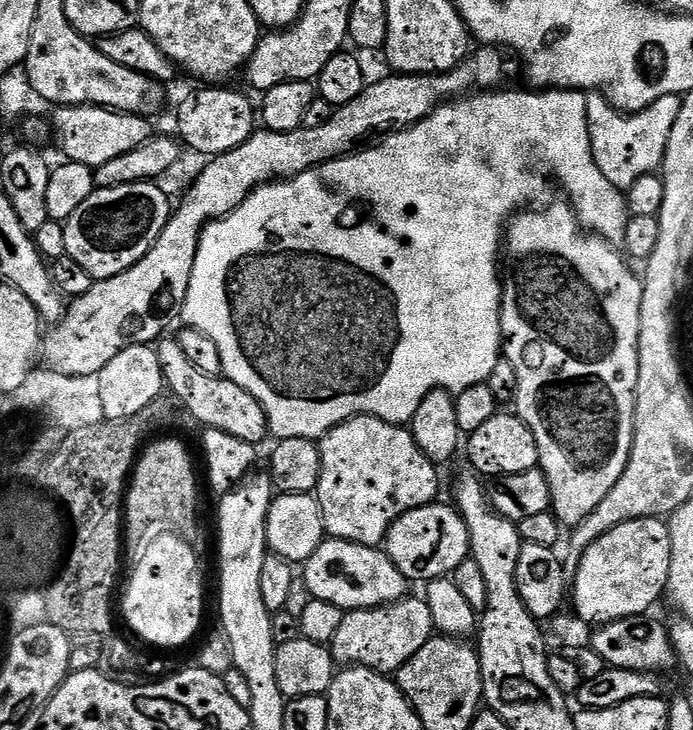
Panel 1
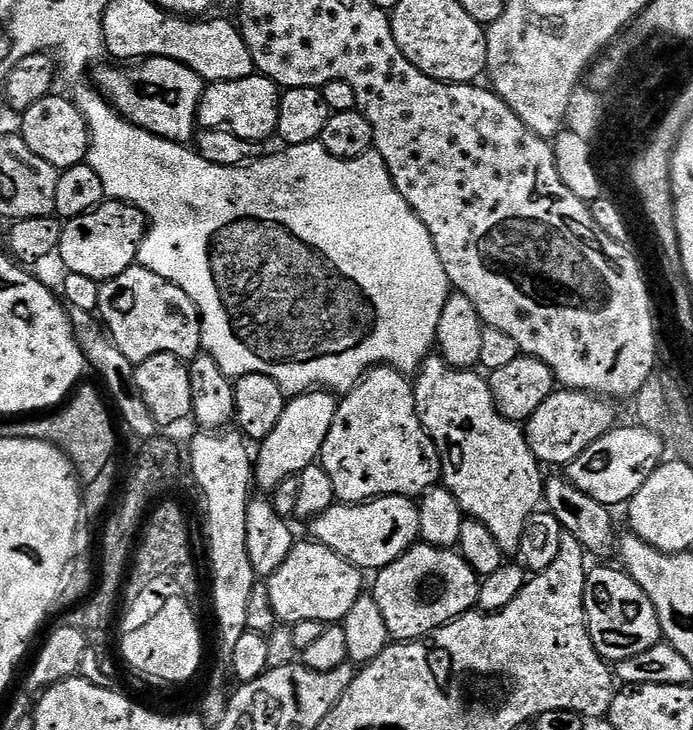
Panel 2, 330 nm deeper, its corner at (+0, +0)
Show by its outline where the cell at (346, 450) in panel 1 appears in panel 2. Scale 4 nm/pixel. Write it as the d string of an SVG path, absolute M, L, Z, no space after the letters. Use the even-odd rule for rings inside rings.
M377 366L337 403L330 434L320 451L319 464L330 474L334 494L341 504L366 504L382 496L419 498L441 483L440 455L426 434L416 409L416 393L409 377L396 368Z

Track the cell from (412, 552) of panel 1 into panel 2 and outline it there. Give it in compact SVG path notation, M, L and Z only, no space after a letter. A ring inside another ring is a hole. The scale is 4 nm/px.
M382 496L379 500L369 500L366 504L341 504L339 502L333 504L330 510L326 510L320 516L313 516L310 521L312 527L311 539L315 543L326 546L330 550L334 550L334 554L338 554L342 558L346 558L353 566L361 570L379 570L386 567L390 562L394 562L402 554L406 554L412 549L413 544L420 540L420 527L418 526L418 504L415 499L407 496Z

